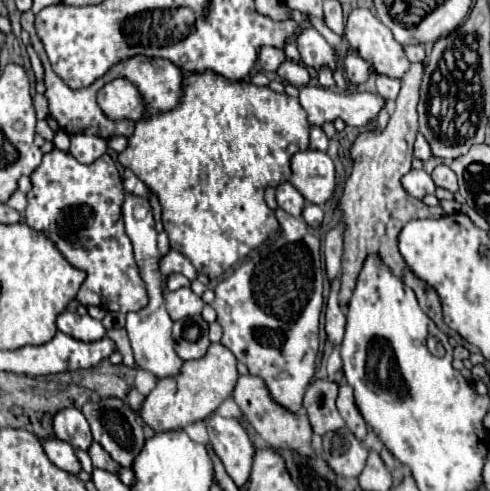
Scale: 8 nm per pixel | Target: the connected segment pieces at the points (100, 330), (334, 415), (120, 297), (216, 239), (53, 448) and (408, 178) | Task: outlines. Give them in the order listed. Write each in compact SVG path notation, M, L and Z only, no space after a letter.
M64 311L58 315L56 325L62 333L78 341L98 341L106 335L106 329L102 327L102 323L92 319L90 315L76 315L76 313Z
M316 379L306 389L302 405L308 411L308 419L316 435L324 435L328 431L344 427L344 419L336 409L336 393L338 393L338 383L322 379Z
M52 149L50 153L44 155L40 167L30 175L30 179L32 179L32 189L26 195L28 205L24 213L24 223L30 225L34 231L44 233L72 267L82 269L86 273L86 279L76 299L86 307L96 305L104 311L118 311L118 313L140 311L148 303L148 295L138 265L134 261L132 243L124 231L124 221L122 221L124 189L118 169L110 159L110 155L106 153L94 163L84 165L78 163L70 151L66 153L60 149Z
M192 73L184 81L182 101L168 113L146 119L144 101L128 79L116 79L104 85L98 93L98 105L112 121L136 121L128 147L118 153L118 161L122 167L134 171L134 175L158 197L164 231L168 227L170 247L184 253L192 265L196 265L198 273L210 279L224 275L224 271L278 231L276 215L264 201L264 189L290 179L290 157L308 149L310 125L304 109L294 97L274 93L268 87L256 87L248 81L224 81L224 77L216 77L216 73Z
M48 439L48 441L42 441L42 445L44 445L44 451L46 451L48 459L56 467L60 467L60 469L64 469L68 473L74 473L74 475L82 471L82 465L80 465L80 461L78 461L78 457L74 453L74 447L68 445L66 441Z
M412 169L410 173L406 173L402 177L402 187L416 199L422 199L424 195L436 191L436 185L434 185L432 177L424 169L420 169L420 171Z

